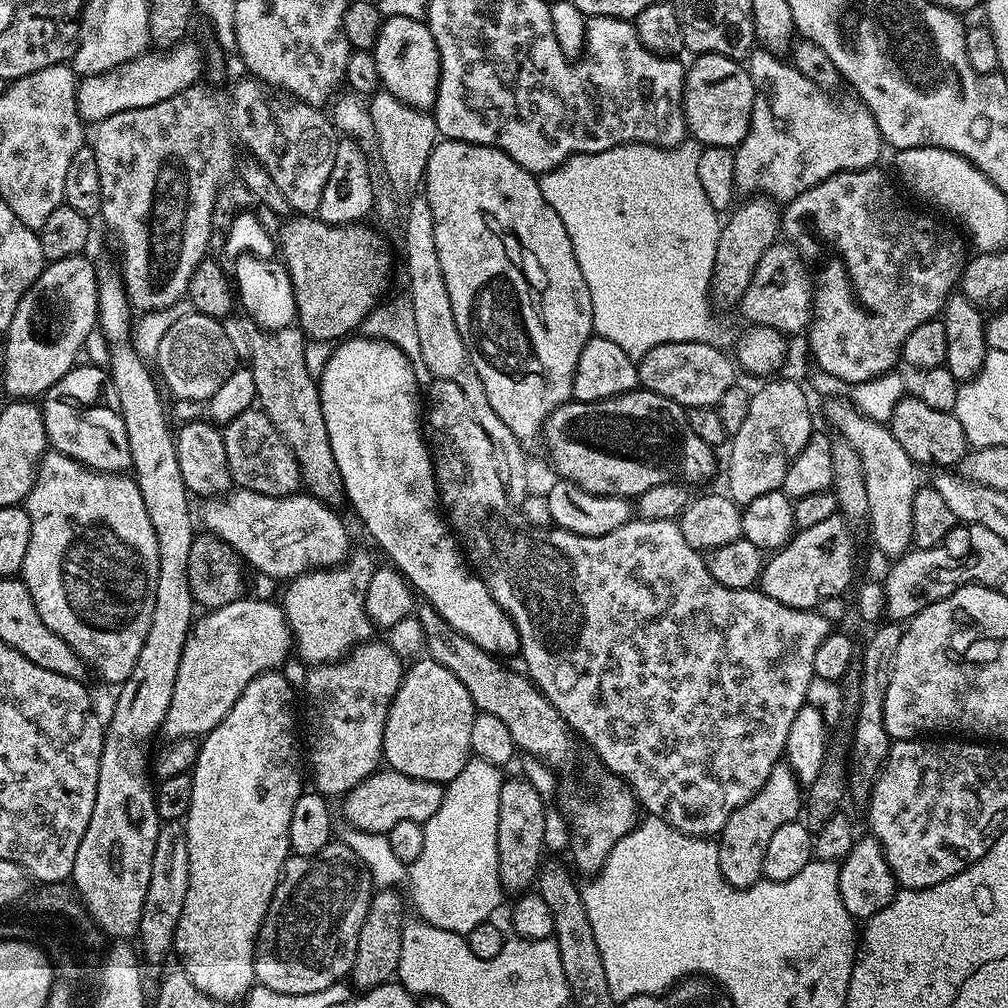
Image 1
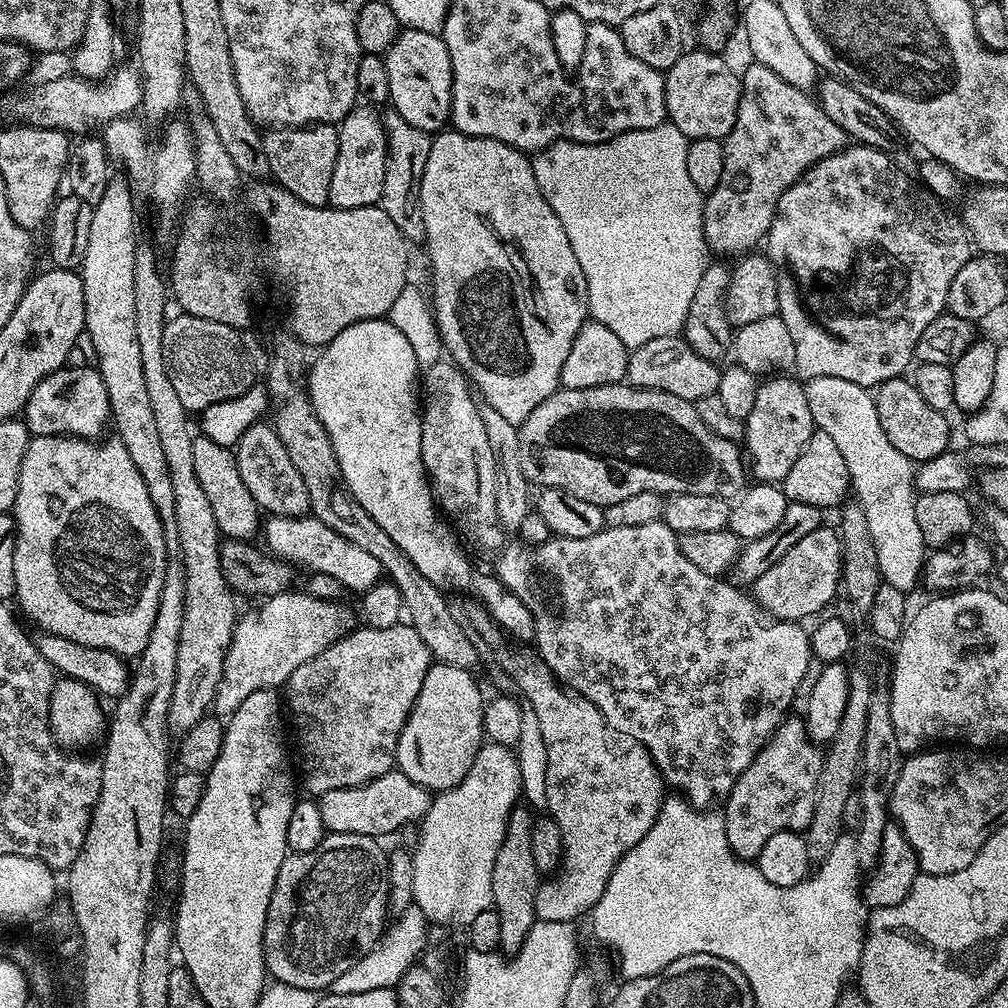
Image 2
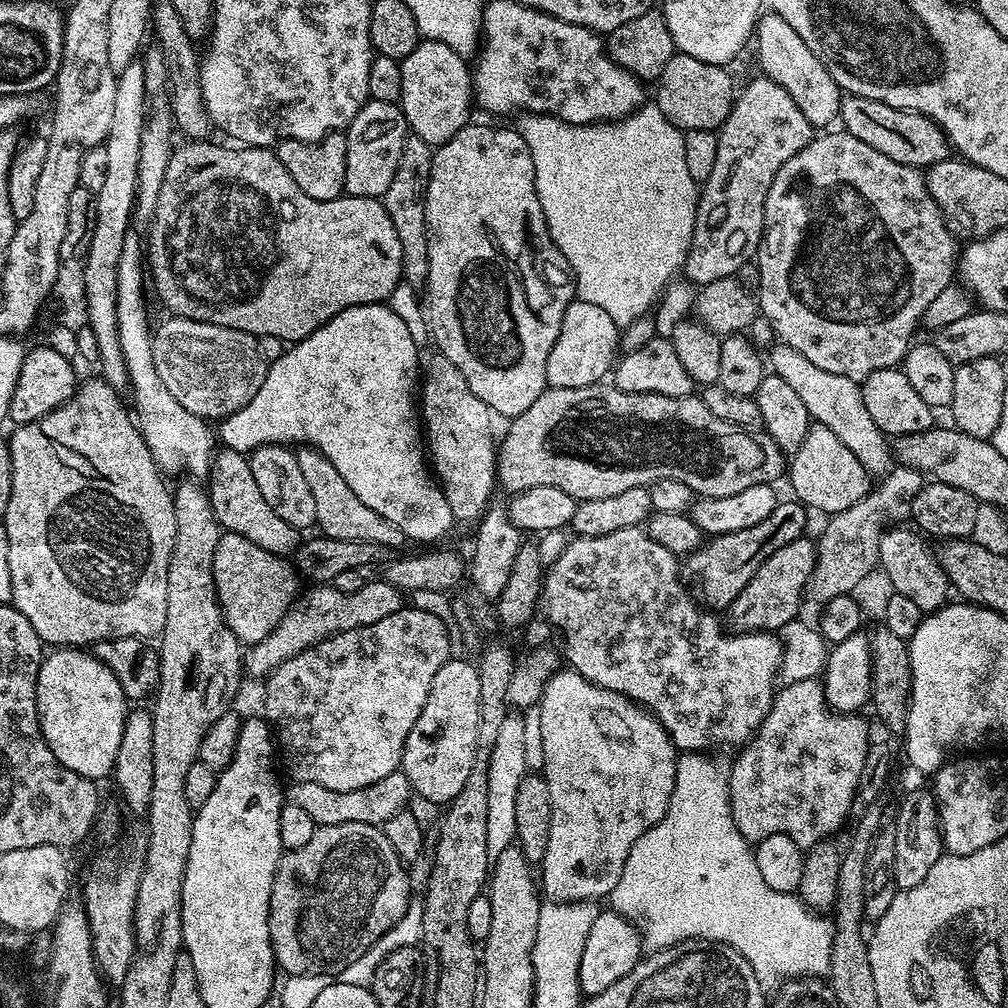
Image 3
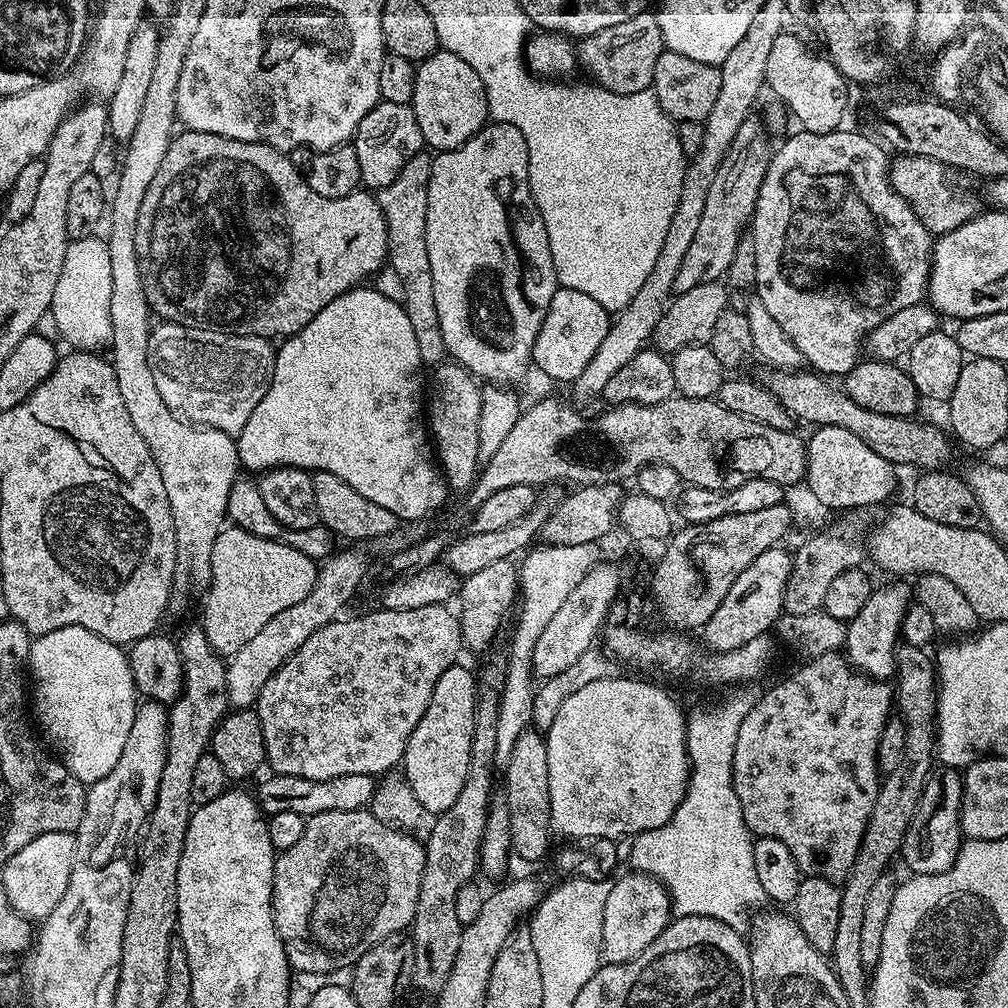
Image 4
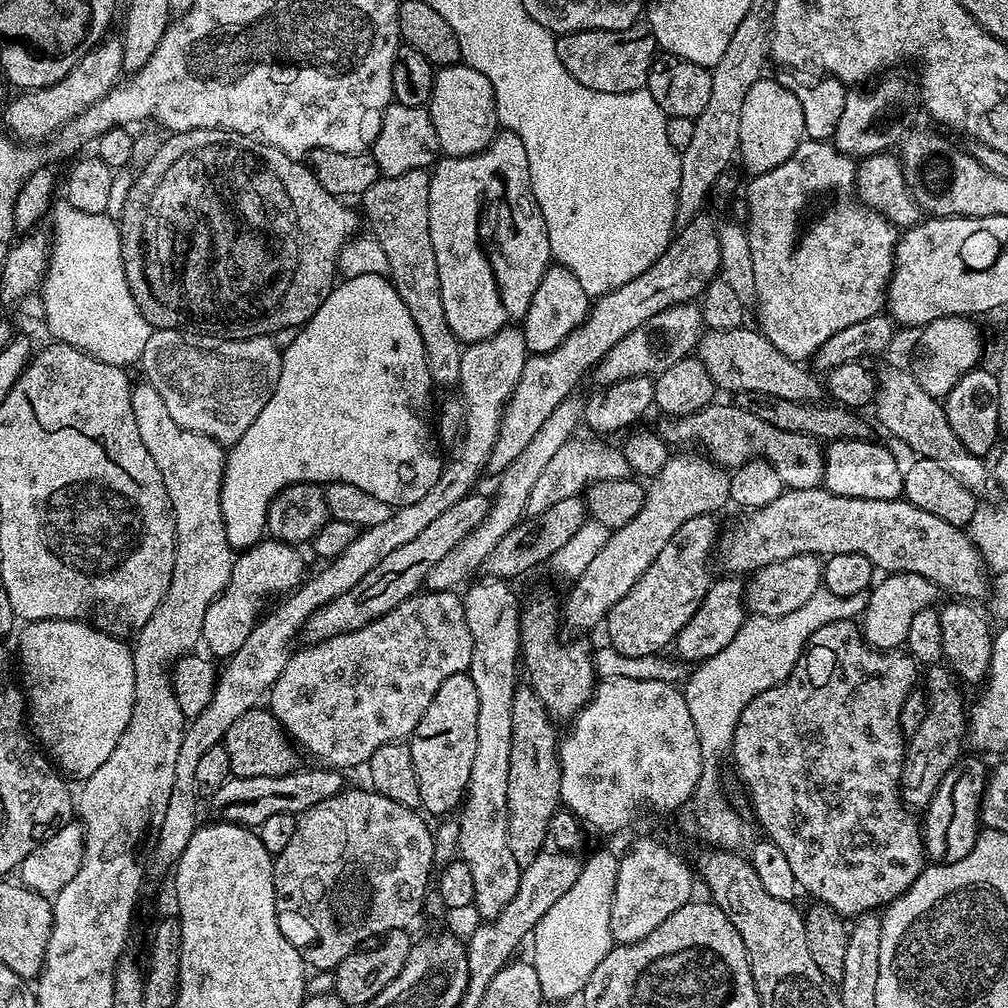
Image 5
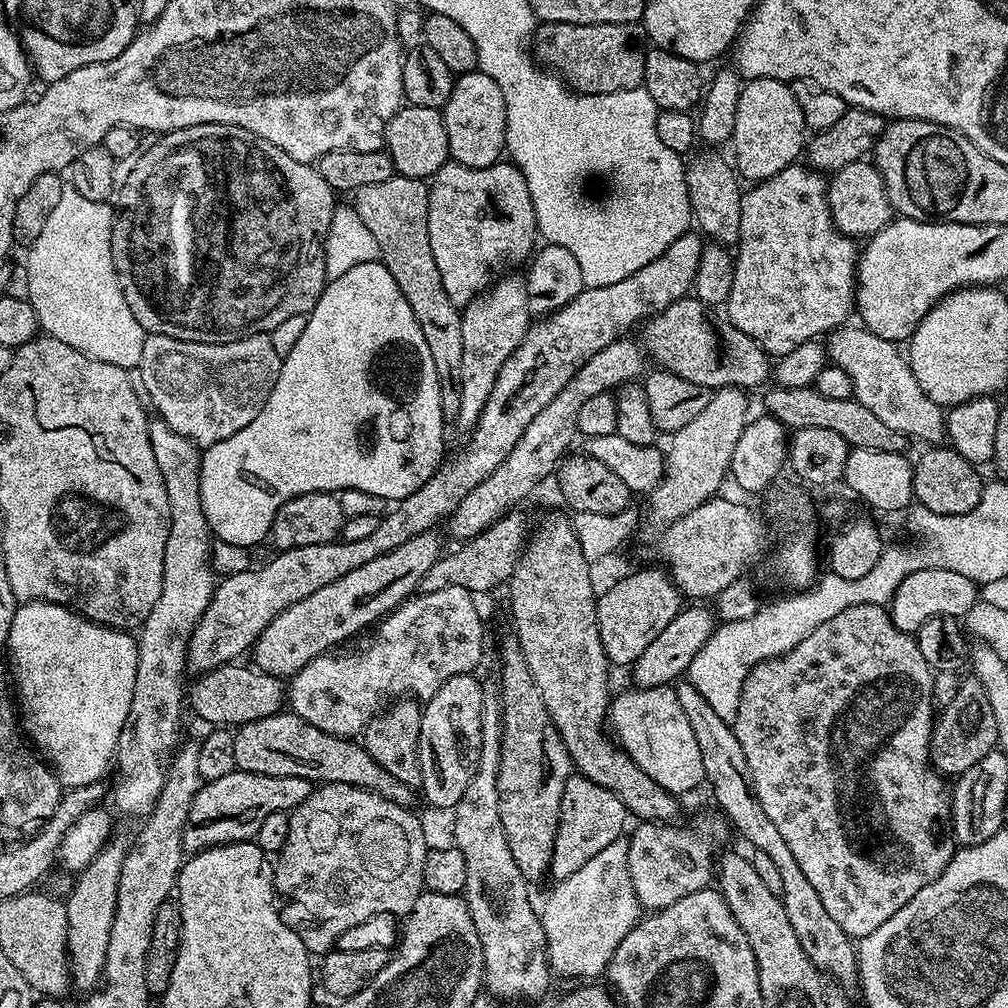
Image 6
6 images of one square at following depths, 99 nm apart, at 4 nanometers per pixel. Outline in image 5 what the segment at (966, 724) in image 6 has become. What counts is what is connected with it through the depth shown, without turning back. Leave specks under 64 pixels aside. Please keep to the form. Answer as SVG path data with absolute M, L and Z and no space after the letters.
M932 666L927 672L922 688L927 693L928 709L921 724L907 737L900 775L900 799L912 810L927 808L944 775L961 759L960 747L966 744L966 704L964 708L964 696L960 693L957 677L947 666Z

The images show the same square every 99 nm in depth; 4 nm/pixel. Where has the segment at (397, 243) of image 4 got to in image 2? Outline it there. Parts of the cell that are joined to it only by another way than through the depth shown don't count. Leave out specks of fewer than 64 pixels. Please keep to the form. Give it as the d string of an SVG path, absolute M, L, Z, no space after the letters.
M395 110L383 113L384 129L388 135L388 161L386 162L386 182L382 182L382 198L379 207L390 214L394 226L409 242L423 241L424 219L422 218L422 174L426 170L426 158L430 158L432 136L418 130L418 126L410 126L406 118L402 118Z

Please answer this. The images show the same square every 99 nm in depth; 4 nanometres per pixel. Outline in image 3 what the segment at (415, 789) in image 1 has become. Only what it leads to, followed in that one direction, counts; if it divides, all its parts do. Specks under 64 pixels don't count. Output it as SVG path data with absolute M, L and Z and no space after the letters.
M403 770L386 774L382 782L374 782L370 786L362 786L358 790L346 790L345 792L318 786L318 782L298 780L289 785L286 788L287 803L308 811L310 818L314 818L317 826L322 824L338 826L342 822L366 822L382 826L387 820L394 818L394 814L405 811L409 807L408 796L413 795L410 782Z

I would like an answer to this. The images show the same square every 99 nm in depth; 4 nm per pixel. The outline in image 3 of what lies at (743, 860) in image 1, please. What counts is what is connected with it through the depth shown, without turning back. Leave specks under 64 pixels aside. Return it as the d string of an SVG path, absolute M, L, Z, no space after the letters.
M819 679L795 681L792 684L785 683L780 692L777 691L772 698L772 705L766 714L766 718L760 723L760 729L752 735L751 740L739 749L736 761L730 764L728 774L728 789L730 790L730 810L734 818L734 826L738 826L738 834L750 842L759 842L762 838L770 838L770 834L786 834L798 842L798 846L805 850L812 848L816 843L835 837L839 830L852 815L851 803L854 802L855 792L858 790L858 782L865 765L866 752L870 743L868 736L868 724L863 720L863 715L849 714L847 712L834 712L829 708L824 697L824 686Z

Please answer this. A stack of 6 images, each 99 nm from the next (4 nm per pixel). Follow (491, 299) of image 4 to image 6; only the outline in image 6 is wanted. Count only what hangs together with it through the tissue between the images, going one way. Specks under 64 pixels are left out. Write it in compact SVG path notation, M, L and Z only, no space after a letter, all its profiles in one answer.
M455 162L444 164L430 180L428 233L430 250L434 250L434 262L438 262L438 274L442 274L442 286L446 286L450 302L457 306L467 306L489 287L488 275L499 264L507 260L527 261L537 247L536 211L526 178L511 162L497 162L485 168L471 168Z

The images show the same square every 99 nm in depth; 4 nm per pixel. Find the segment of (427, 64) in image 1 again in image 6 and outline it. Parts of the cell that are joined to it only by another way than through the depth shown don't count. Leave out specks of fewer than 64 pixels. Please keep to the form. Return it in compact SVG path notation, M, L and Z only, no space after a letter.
M475 70L455 77L450 98L443 106L444 125L448 139L448 155L453 161L471 168L485 168L497 163L505 155L504 139L506 138L506 101L502 98L502 90L498 90L498 82L486 73Z

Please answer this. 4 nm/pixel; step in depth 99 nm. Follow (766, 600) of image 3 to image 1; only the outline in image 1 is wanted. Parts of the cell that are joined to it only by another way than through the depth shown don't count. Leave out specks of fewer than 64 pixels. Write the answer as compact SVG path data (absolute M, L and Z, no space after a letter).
M834 515L826 518L826 522L818 522L818 526L799 529L783 548L767 557L758 581L759 591L774 598L774 602L782 602L782 606L805 610L819 609L826 598L844 596L847 588L853 587L856 544L852 541L853 529L848 526L840 528L840 524L841 517Z

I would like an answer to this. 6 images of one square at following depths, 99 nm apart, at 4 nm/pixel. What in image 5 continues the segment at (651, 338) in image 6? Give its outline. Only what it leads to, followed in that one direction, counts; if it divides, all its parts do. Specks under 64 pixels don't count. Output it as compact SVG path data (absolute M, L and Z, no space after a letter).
M741 326L725 332L705 331L698 345L698 359L716 383L717 389L733 394L757 392L774 394L774 398L790 398L790 402L810 404L825 399L826 388L815 376L815 371L807 372L803 363L786 358L774 342L765 338L764 333L755 327Z

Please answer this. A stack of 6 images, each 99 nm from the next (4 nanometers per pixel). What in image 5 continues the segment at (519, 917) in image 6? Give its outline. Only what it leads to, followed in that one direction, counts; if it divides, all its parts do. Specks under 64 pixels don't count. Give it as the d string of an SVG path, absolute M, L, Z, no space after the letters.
M480 579L462 596L466 626L470 626L472 639L467 674L478 690L478 747L474 750L474 762L470 765L468 791L464 794L462 809L458 814L458 856L466 862L466 866L470 866L470 874L474 877L472 903L475 911L480 911L484 920L493 920L504 909L506 902L518 894L522 871L522 866L514 862L514 854L510 854L506 798L510 782L510 742L514 738L514 694L518 687L516 668L518 672L518 657L521 655L522 604L516 601L516 592L507 579Z

